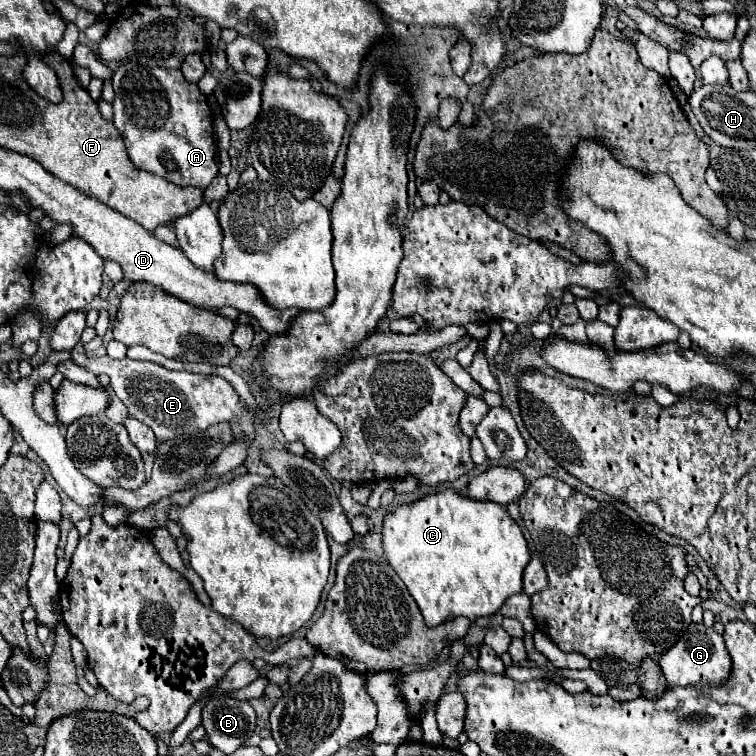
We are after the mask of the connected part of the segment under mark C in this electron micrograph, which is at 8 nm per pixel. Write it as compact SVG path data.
M454 489L430 493L414 503L400 503L394 511L388 511L382 525L382 547L388 563L404 581L430 627L460 615L474 621L476 617L496 613L510 595L522 591L522 571L530 561L526 539L516 521L510 519L506 507L494 501L474 501Z

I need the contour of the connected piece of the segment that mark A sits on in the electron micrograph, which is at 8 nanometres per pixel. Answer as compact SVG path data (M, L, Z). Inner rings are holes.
M128 61L120 65L114 71L112 77L114 85L114 125L124 137L128 155L136 167L146 169L154 175L160 175L168 179L174 185L180 187L198 187L206 189L210 181L218 175L218 145L214 141L214 131L212 131L212 109L208 105L206 95L200 93L198 85L188 83L182 75L180 69L158 69L158 67L146 67L136 61Z

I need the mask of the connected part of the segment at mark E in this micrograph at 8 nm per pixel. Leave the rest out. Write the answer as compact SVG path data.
M82 345L72 349L72 359L74 363L88 367L96 375L106 373L112 381L112 391L128 407L128 413L140 423L146 423L154 431L158 441L168 441L174 439L176 435L200 431L204 427L210 427L212 423L222 423L222 421L240 423L246 435L254 435L256 431L254 419L242 409L238 393L228 381L220 377L190 373L190 371L170 371L158 363L132 361L128 357L120 361L110 359L108 355L100 359L88 359L84 357Z

